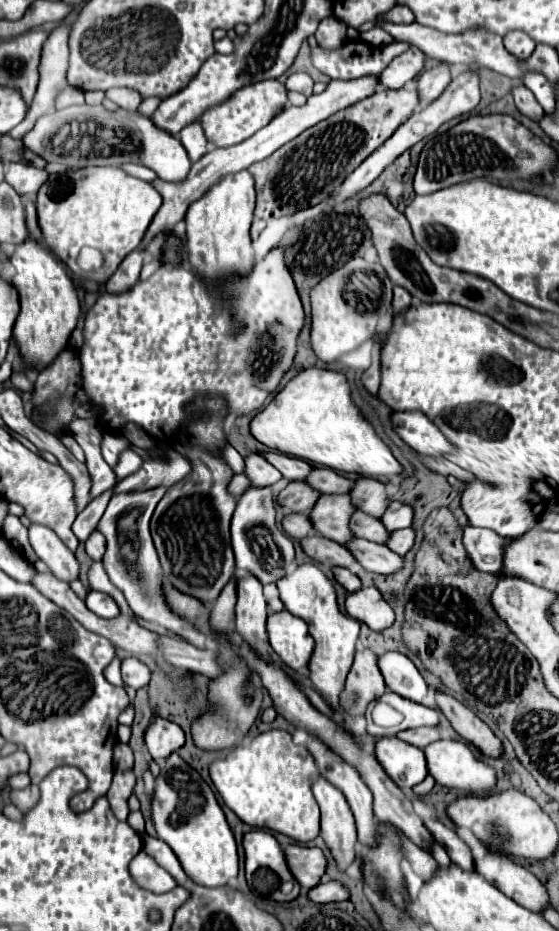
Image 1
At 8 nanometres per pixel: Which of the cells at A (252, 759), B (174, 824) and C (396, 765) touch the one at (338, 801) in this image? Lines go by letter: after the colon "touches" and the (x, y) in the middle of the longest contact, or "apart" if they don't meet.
A: touches (317, 803)
B: apart
C: apart

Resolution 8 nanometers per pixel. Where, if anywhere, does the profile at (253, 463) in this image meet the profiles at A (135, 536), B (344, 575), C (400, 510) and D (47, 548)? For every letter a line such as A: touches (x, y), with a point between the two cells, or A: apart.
A: apart
B: apart
C: apart
D: apart

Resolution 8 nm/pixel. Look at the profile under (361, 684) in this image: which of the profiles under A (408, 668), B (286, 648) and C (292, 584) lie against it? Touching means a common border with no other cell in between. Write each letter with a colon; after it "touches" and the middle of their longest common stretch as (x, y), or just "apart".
A: touches (381, 673)
B: apart
C: touches (344, 687)

